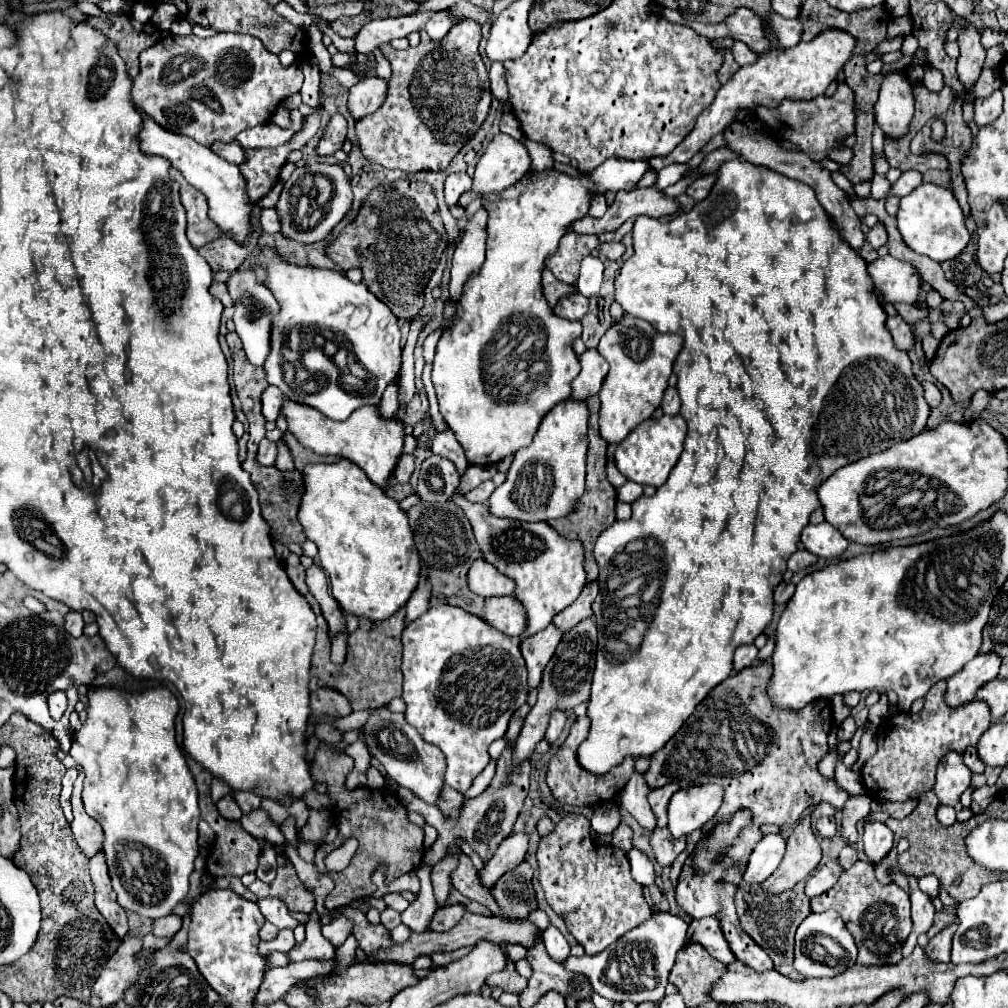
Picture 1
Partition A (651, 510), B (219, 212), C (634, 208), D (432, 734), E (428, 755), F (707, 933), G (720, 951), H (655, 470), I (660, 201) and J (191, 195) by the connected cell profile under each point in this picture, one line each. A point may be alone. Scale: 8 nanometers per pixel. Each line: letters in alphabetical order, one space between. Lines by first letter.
A
B
C I
D
E
F G
H
J

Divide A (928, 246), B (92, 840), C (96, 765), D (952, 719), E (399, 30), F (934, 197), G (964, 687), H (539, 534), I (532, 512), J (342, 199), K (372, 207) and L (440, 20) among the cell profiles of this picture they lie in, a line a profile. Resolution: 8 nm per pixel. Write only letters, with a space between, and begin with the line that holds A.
A F
B
C
D
E
G
H
I
J
K
L

